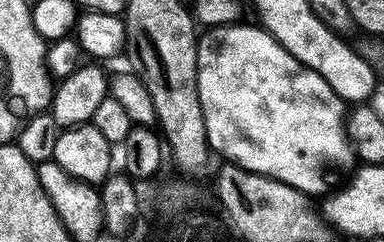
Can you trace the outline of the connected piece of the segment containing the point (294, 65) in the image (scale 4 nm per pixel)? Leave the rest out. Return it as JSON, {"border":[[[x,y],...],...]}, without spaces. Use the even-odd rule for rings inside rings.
{"border":[[[257,24],[254,26],[241,25],[214,26],[206,29],[197,40],[197,87],[199,88],[199,104],[203,108],[203,124],[207,124],[207,140],[210,151],[217,153],[218,150],[232,165],[242,166],[256,174],[265,174],[268,178],[279,180],[291,188],[300,190],[303,194],[316,196],[316,194],[323,193],[322,195],[324,195],[334,185],[334,183],[332,184],[333,173],[336,170],[345,170],[352,162],[355,162],[353,146],[349,142],[349,135],[345,133],[346,103],[334,92],[331,84],[327,84],[327,80],[323,80],[323,76],[319,76],[319,72],[315,72],[299,60],[295,60],[295,56],[291,56],[291,52],[284,50],[270,36],[268,30]]]}

